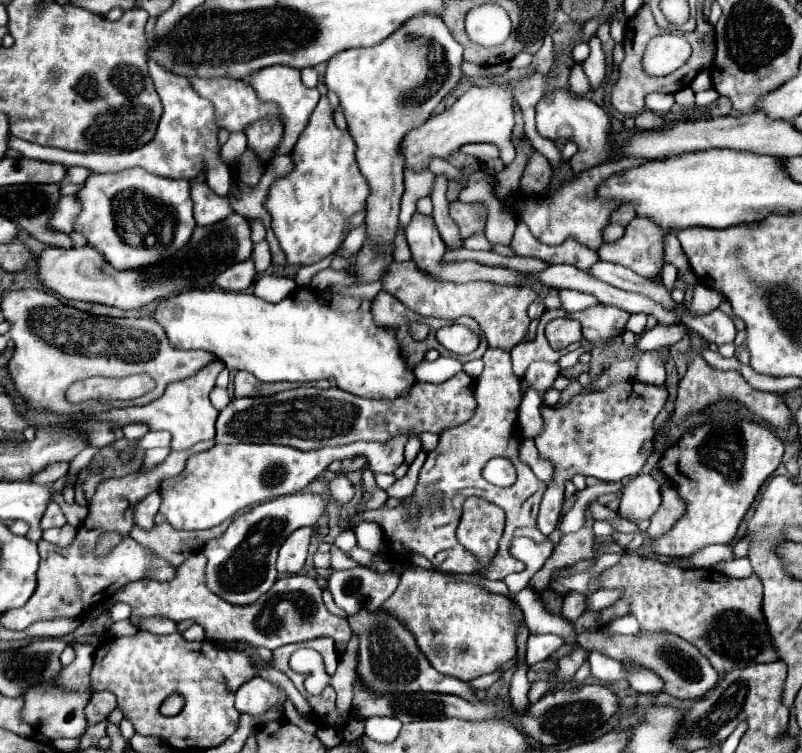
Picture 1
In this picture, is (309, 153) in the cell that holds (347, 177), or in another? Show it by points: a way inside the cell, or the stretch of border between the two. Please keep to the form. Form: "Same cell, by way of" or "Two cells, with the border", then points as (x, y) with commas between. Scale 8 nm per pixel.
Same cell, by way of (314, 164)

